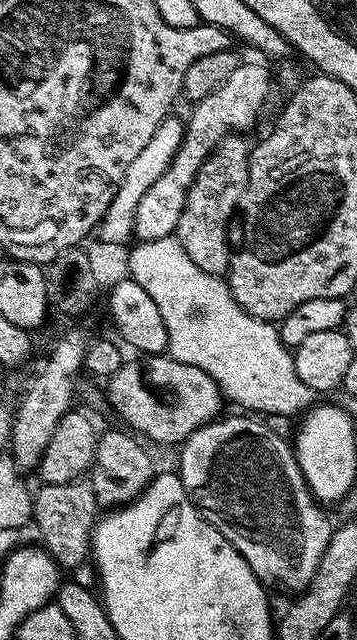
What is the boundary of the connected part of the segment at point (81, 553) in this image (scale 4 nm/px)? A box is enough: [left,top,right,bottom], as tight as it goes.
[32,480,98,572]

